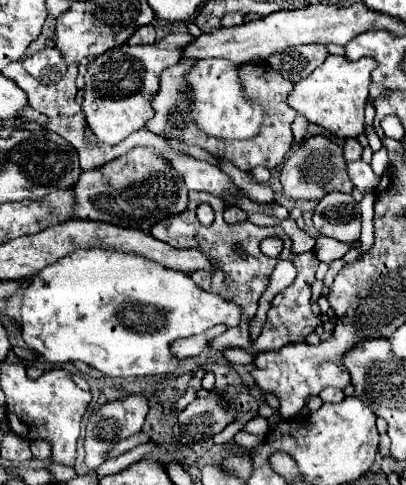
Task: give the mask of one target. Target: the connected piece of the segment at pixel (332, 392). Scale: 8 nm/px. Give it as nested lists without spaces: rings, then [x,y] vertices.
[[[326,387],[326,389],[320,391],[320,399],[328,401],[328,403],[340,403],[344,399],[344,393],[336,387]]]

